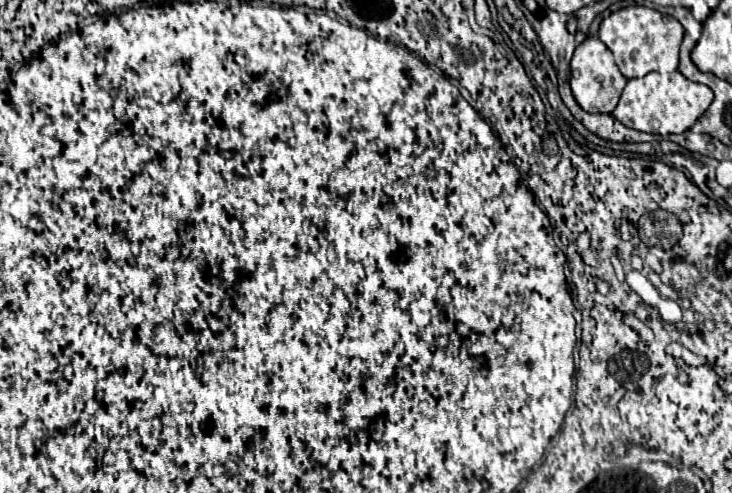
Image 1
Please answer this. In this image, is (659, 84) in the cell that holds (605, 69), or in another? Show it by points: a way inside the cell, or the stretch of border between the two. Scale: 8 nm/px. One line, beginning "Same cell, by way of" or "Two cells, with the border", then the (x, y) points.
Two cells, with the border (613, 114), (613, 111), (615, 110), (615, 107), (617, 107), (617, 103), (621, 98), (623, 89), (627, 84), (627, 81)

